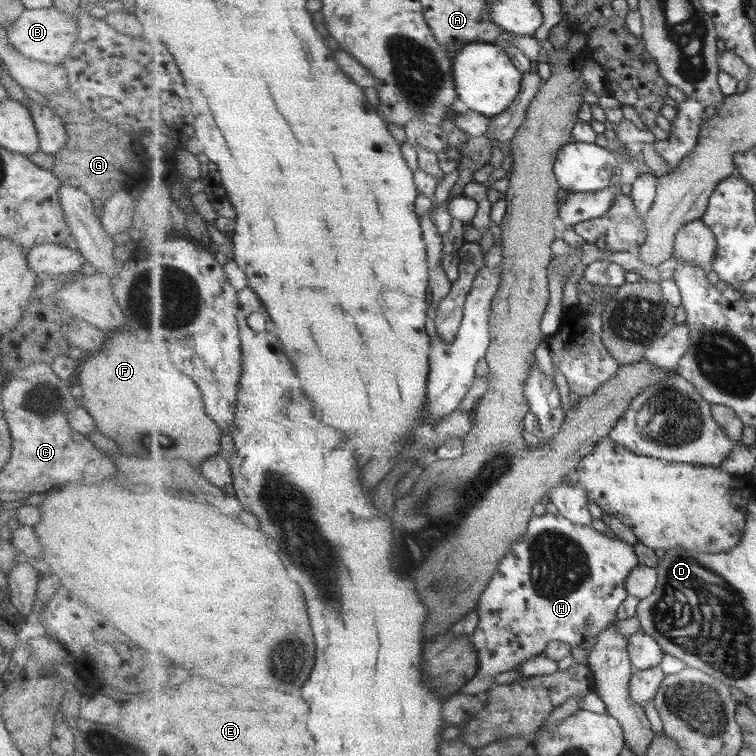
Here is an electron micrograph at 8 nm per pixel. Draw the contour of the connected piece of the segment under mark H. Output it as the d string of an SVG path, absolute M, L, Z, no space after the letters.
M560 513L532 517L527 532L515 541L512 549L503 557L489 586L483 591L477 610L480 623L471 636L472 644L478 650L480 665L476 675L460 692L485 695L497 685L499 674L515 671L520 664L541 656L548 644L557 640L570 646L576 664L587 665L590 651L594 648L587 640L597 638L610 622L617 620L617 608L629 596L627 575L639 565L633 547L616 535L605 535L591 526L575 524Z

